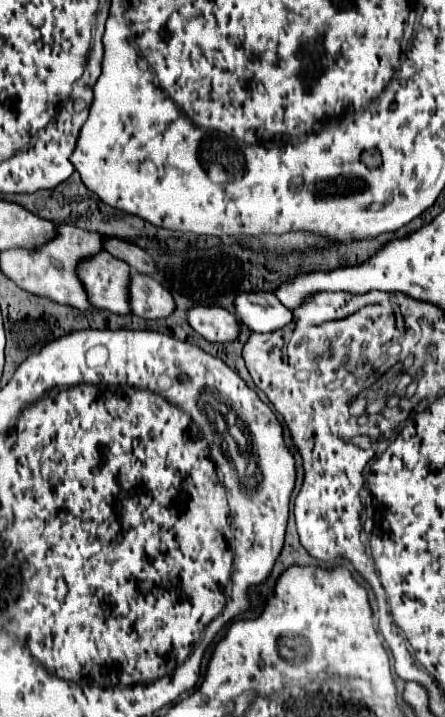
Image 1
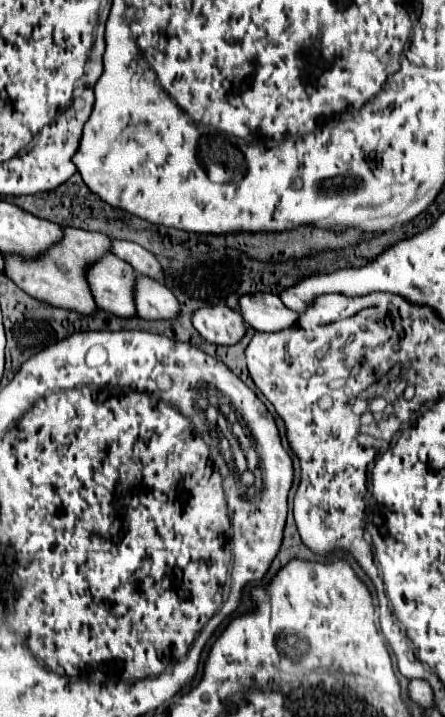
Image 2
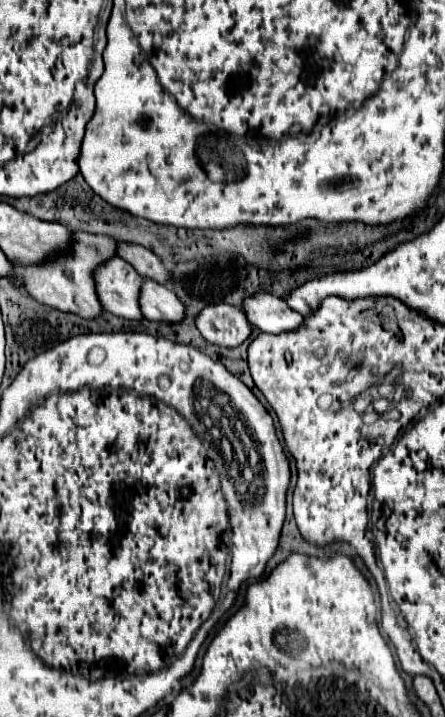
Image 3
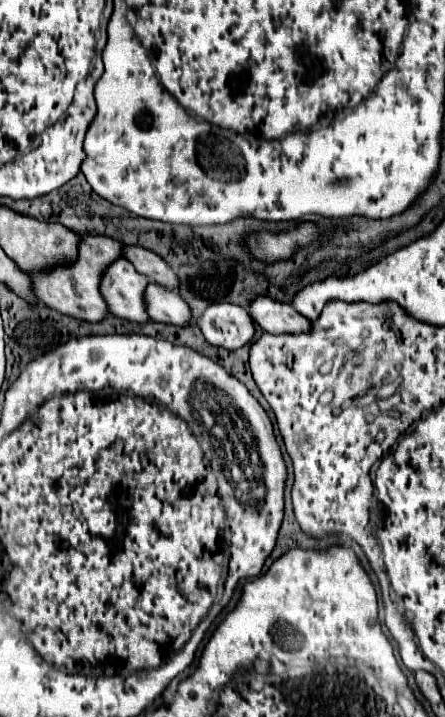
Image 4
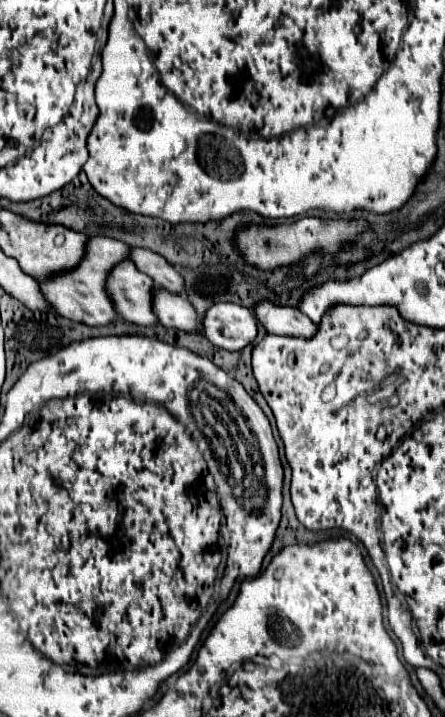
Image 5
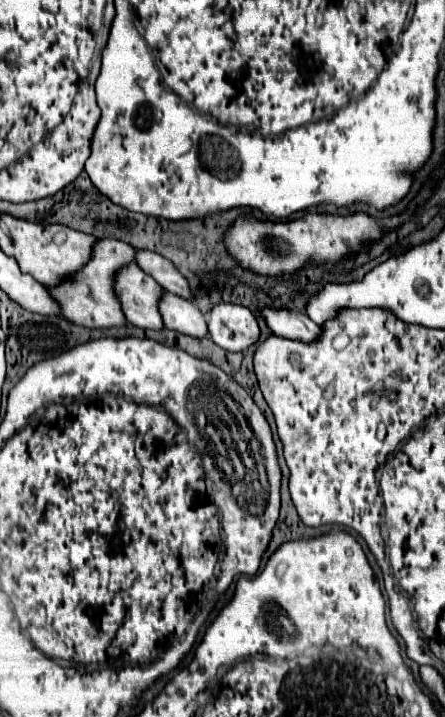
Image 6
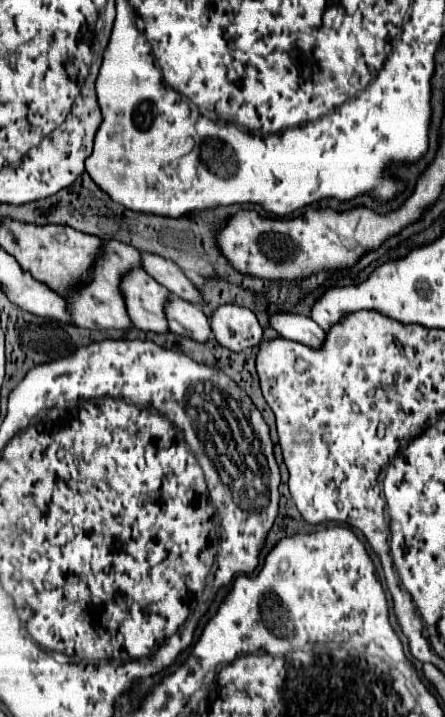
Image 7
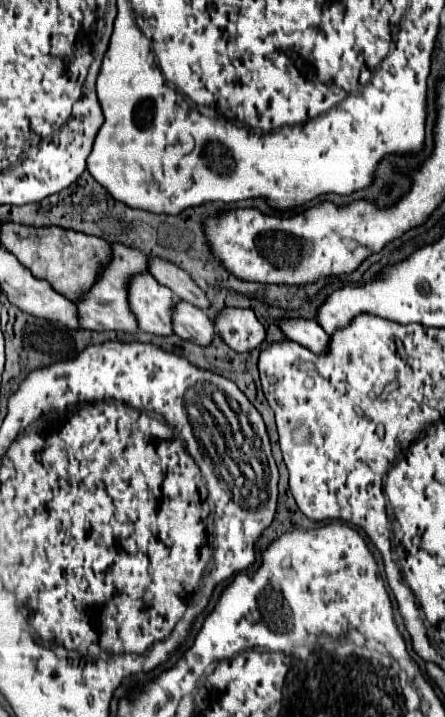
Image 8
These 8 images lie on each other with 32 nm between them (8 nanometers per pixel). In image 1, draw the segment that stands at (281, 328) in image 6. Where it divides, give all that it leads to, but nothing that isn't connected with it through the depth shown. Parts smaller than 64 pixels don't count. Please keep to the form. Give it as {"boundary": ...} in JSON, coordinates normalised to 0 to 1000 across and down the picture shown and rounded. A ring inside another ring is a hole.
{"boundary":[[[544,407],[526,416],[526,432],[566,463],[616,463],[656,446],[656,435],[607,407]]]}

